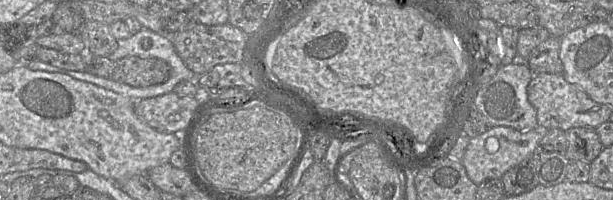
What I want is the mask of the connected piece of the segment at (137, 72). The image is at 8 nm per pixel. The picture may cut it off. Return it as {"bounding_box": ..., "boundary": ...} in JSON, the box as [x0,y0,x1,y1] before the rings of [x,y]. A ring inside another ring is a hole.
{"bounding_box":[110,56,170,88],"boundary":[[[126,56],[114,61],[110,80],[135,88],[144,88],[163,84],[170,76],[170,65],[160,58]]]}

